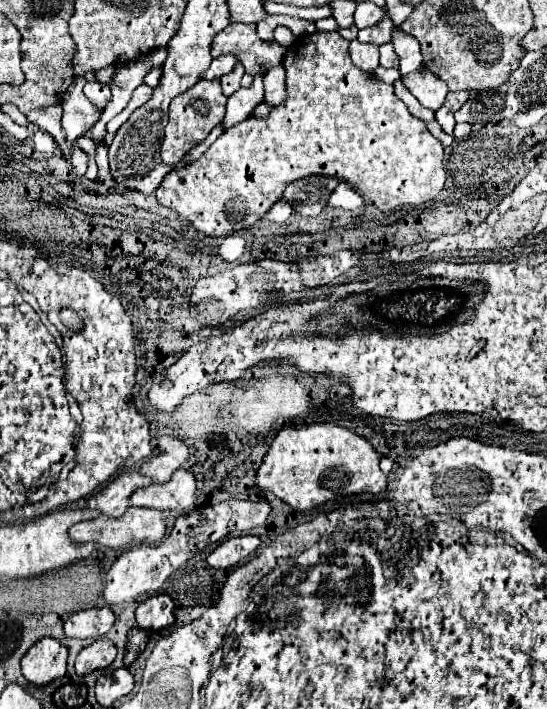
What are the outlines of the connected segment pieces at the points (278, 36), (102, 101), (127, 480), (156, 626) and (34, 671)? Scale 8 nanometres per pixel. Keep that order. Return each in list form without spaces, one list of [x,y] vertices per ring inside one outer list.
[[[277,26],[277,30],[273,30],[273,38],[275,38],[279,44],[283,44],[283,46],[289,46],[289,44],[295,42],[295,36],[293,36],[291,30],[285,28],[285,26]]]
[[[87,82],[87,84],[84,85],[83,92],[85,92],[85,96],[87,96],[93,104],[97,104],[97,108],[105,108],[107,102],[111,100],[111,90],[109,90],[109,86],[105,86],[105,84],[101,84],[101,82]]]
[[[125,472],[119,474],[115,480],[109,482],[101,492],[87,498],[87,508],[95,508],[105,516],[119,518],[129,508],[129,496],[133,490],[145,488],[151,484],[151,478],[141,476],[139,472]]]
[[[157,594],[147,598],[135,610],[135,618],[137,618],[137,626],[143,630],[161,630],[165,626],[171,626],[175,622],[171,596]]]
[[[43,638],[21,660],[21,672],[35,686],[51,684],[67,672],[67,648],[53,638]]]

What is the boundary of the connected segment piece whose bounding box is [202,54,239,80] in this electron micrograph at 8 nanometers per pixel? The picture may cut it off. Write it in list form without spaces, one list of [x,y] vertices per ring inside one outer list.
[[[233,54],[221,55],[219,58],[212,60],[209,68],[204,72],[202,79],[215,80],[219,78],[219,76],[230,72],[237,62],[239,62],[239,60],[236,56],[233,56]]]

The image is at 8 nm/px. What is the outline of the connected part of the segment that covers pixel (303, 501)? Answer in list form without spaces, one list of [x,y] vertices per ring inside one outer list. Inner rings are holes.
[[[311,424],[303,428],[283,428],[273,438],[257,470],[257,486],[265,492],[273,492],[293,510],[311,510],[345,494],[381,494],[387,488],[387,476],[379,468],[377,450],[365,438],[343,426]]]

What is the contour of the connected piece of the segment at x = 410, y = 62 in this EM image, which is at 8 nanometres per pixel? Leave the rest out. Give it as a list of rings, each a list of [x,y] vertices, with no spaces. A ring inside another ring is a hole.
[[[395,26],[393,34],[391,34],[391,42],[393,42],[393,48],[399,56],[401,76],[405,76],[405,74],[423,66],[423,58],[421,58],[421,52],[419,52],[419,42],[415,38],[411,38],[411,34],[407,34],[399,26]]]

